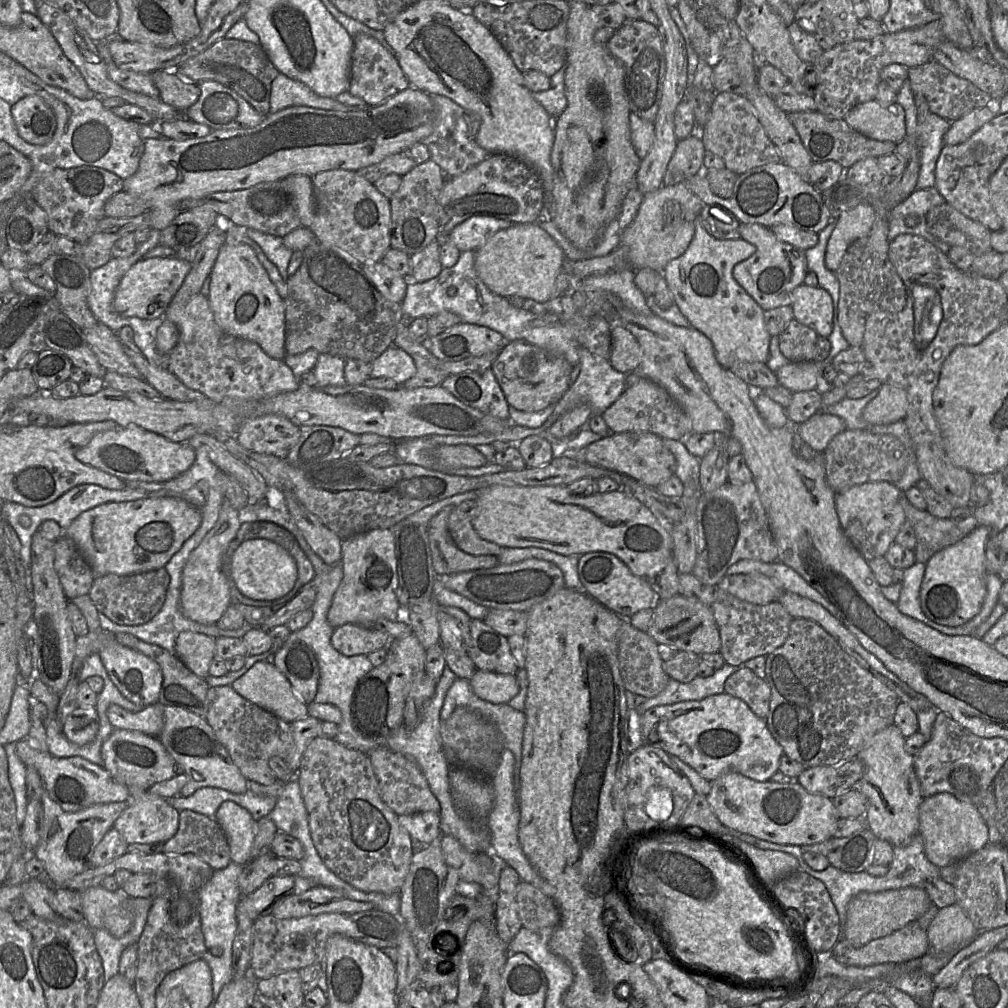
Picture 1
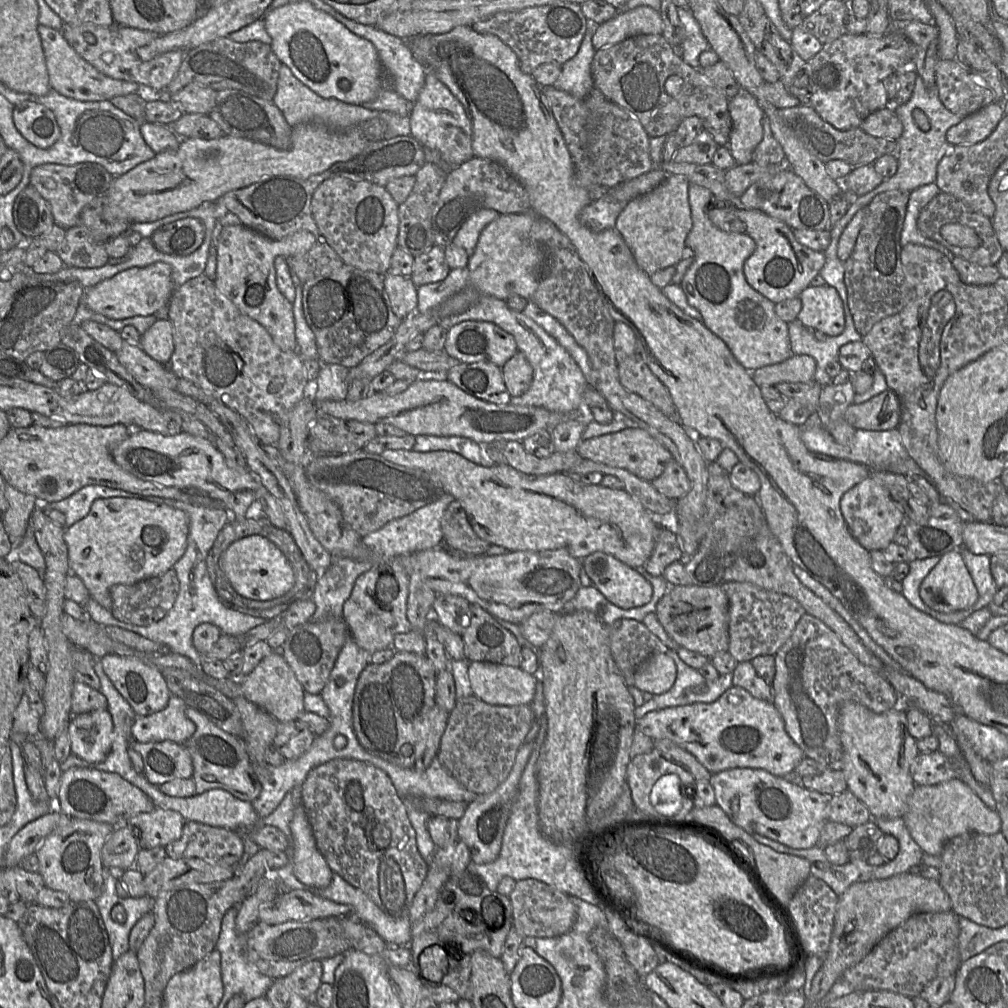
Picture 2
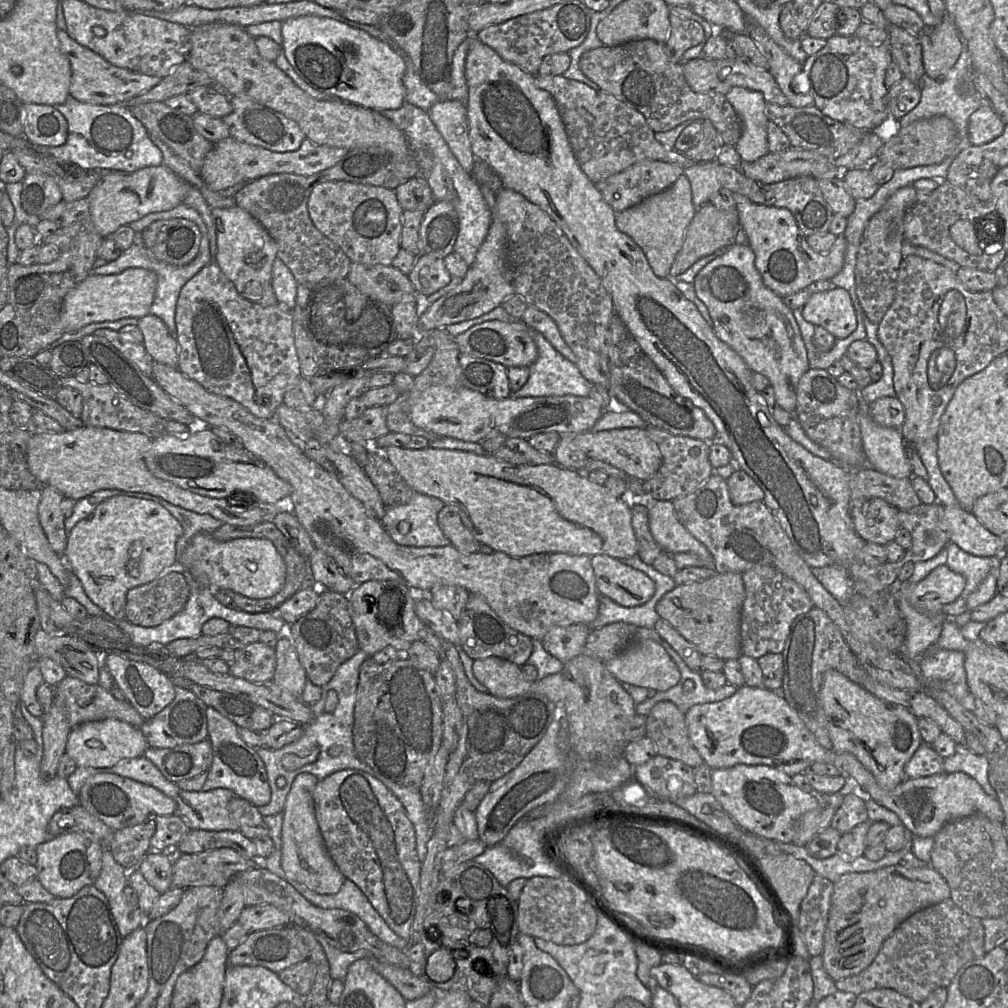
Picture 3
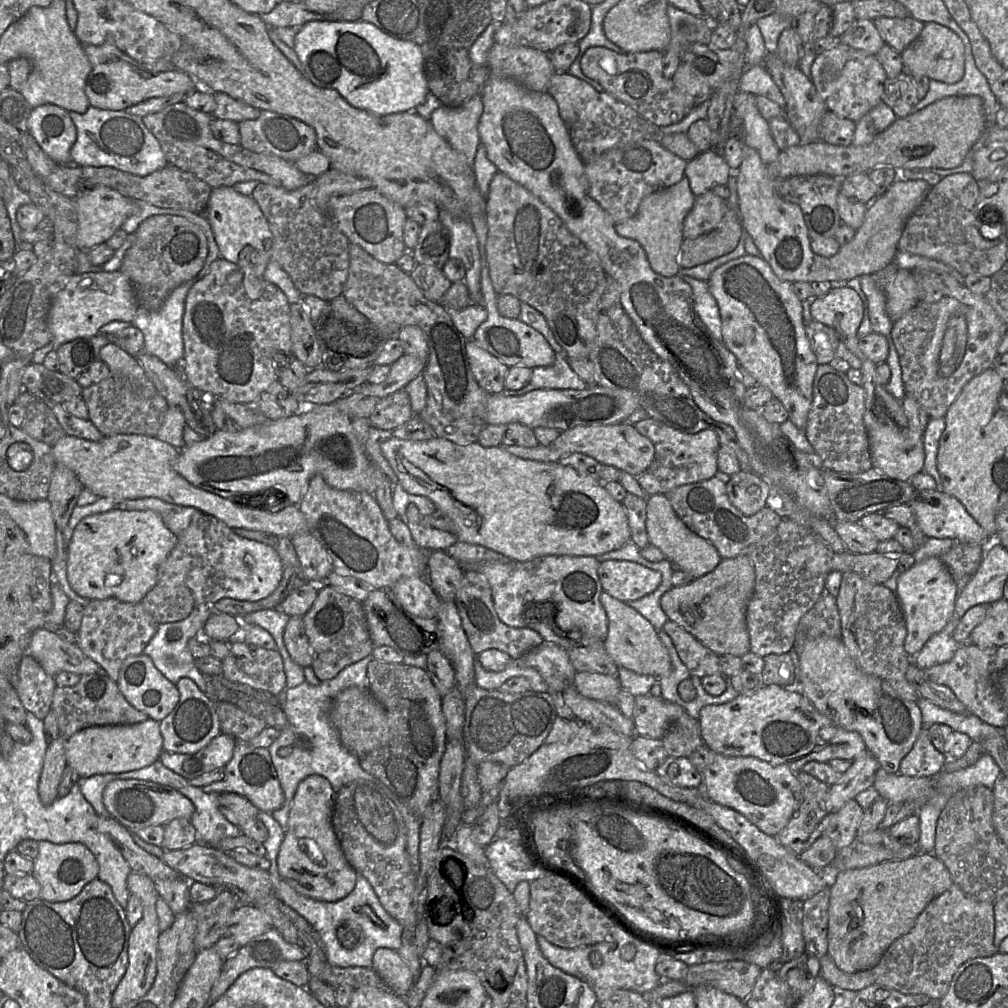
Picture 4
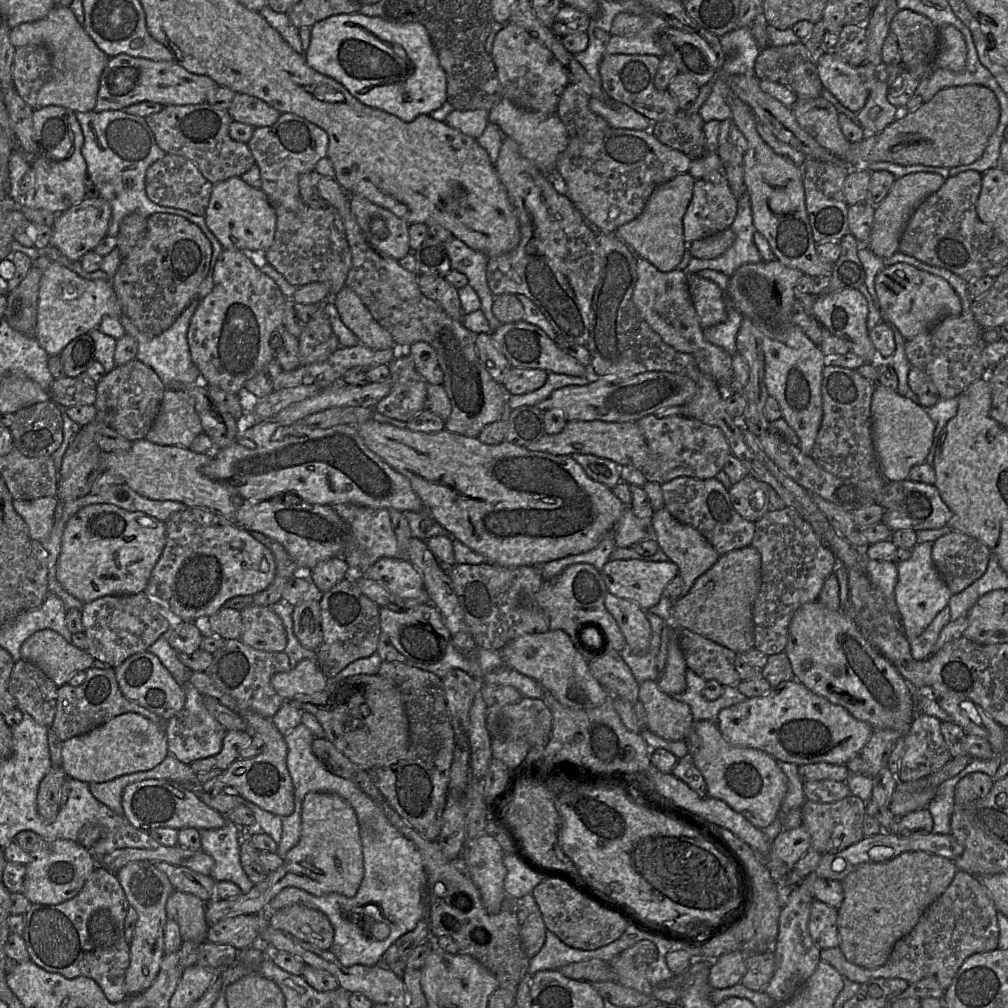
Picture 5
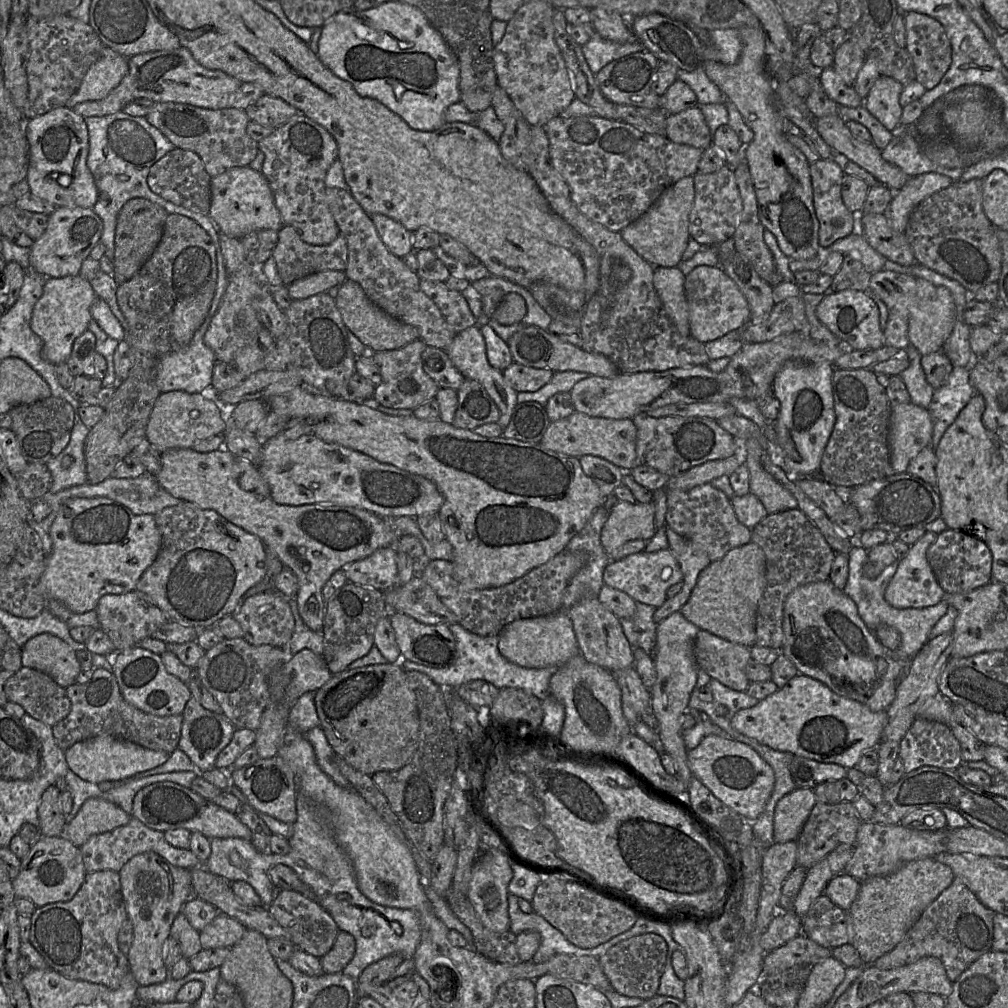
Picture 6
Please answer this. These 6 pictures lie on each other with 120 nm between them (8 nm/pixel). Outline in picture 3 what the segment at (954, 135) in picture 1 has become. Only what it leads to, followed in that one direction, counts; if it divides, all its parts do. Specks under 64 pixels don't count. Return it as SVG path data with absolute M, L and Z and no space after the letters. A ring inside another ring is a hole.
M982 104L969 118L968 137L972 145L983 145L999 137L1005 124L988 104Z

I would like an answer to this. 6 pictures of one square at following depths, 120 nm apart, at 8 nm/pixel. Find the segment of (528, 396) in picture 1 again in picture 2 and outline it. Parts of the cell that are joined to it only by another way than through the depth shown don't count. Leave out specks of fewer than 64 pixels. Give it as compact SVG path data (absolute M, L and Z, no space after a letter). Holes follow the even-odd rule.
M517 351L501 367L504 383L512 397L524 394L530 387L534 370L524 354Z

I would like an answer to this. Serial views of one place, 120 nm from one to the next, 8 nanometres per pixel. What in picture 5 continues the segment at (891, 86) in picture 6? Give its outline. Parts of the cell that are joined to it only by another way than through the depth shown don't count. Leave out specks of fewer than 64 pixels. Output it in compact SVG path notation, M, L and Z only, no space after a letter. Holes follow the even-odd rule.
M882 76L873 86L864 107L857 113L858 124L866 135L874 135L884 130L893 121L900 118L905 108L897 108L887 99L888 85Z

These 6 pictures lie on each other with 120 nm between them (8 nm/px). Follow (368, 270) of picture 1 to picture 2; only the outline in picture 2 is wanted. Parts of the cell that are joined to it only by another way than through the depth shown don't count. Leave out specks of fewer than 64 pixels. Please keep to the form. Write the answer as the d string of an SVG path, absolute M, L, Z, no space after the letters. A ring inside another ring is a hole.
M387 272L383 276L384 288L396 316L404 320L417 308L417 287L409 277Z

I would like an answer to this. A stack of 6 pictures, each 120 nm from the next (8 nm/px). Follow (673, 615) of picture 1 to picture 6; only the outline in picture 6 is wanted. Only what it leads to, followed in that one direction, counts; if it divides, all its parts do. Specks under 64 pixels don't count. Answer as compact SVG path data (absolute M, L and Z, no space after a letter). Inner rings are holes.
M750 541L731 549L701 572L691 597L680 612L700 630L751 648L756 645L757 609L765 587L765 553Z

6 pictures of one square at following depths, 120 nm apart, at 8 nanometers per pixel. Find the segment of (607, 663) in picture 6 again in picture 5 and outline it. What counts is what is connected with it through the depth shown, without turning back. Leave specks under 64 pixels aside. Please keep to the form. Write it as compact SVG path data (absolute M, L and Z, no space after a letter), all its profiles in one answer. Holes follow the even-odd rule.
M586 563L568 566L555 579L546 580L542 588L535 594L535 605L547 604L549 612L549 630L562 630L571 633L571 641L574 645L580 645L578 649L582 656L589 662L604 652L622 653L626 650L625 638L614 618L606 610L604 599L607 594L605 583L600 572L592 565ZM577 630L577 634L575 632ZM586 631L591 632L591 642L587 645L597 647L598 652L589 649L581 639ZM593 644L593 645L592 645Z

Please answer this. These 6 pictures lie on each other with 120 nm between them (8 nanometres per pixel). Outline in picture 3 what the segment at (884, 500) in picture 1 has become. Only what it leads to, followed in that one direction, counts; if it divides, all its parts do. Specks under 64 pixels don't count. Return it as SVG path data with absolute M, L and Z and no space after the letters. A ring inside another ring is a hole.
M871 498L850 509L857 535L865 542L886 546L901 528L898 509L881 498Z

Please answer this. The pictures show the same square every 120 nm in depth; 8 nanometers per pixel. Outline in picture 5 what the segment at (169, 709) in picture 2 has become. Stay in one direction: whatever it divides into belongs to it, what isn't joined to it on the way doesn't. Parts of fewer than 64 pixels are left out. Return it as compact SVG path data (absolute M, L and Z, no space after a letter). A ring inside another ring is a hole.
M190 682L182 684L182 687L186 697L185 704L167 721L165 733L169 754L189 765L195 760L218 754L227 730L210 715L203 703L203 695Z

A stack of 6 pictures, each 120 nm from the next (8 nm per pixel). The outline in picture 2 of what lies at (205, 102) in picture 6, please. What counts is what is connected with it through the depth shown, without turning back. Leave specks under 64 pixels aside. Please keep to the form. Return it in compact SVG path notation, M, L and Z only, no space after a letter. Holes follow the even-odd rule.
M39 24L38 33L45 55L49 81L53 90L78 101L110 101L116 96L136 93L141 85L106 76L83 59L60 30Z

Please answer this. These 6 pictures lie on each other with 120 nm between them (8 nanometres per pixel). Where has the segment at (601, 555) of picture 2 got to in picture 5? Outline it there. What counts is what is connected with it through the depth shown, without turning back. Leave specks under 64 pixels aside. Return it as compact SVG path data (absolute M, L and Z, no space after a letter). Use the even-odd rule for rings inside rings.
M623 559L607 562L600 575L608 593L632 601L644 611L648 611L659 602L666 586L678 573L677 565L669 560L665 562L651 562Z

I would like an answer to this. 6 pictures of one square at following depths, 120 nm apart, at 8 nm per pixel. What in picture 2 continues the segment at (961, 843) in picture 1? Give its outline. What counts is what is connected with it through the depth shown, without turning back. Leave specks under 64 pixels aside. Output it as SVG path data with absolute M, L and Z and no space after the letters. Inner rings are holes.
M961 779L936 785L916 785L908 800L903 820L914 841L926 854L940 856L950 839L965 832L992 835L1001 830L1001 817L990 809Z

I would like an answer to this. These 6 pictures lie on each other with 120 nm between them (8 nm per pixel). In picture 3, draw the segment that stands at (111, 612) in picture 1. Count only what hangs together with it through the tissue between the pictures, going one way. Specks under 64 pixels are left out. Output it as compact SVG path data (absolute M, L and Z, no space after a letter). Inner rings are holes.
M177 567L168 570L155 580L127 592L125 619L132 624L143 627L158 626L185 607L190 592L190 577Z

